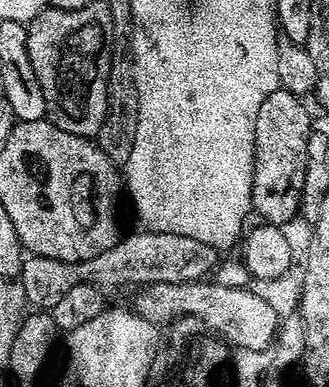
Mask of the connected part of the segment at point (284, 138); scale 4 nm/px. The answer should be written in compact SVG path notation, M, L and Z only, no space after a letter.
M278 89L263 101L259 117L255 121L255 157L253 158L253 211L261 214L266 224L286 225L298 218L301 209L301 194L309 161L309 134L313 119L298 96L284 89Z

